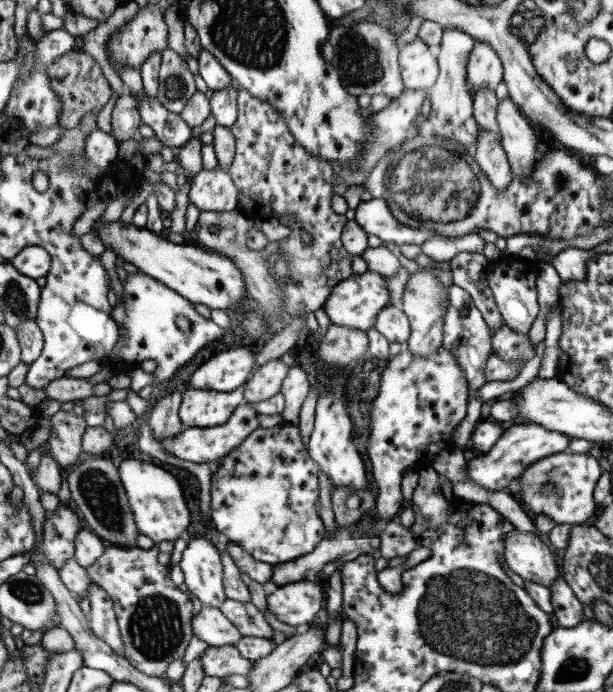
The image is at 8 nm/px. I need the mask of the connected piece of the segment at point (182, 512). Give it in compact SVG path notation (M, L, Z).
M132 458L120 462L118 472L138 534L143 534L154 544L158 544L161 541L173 542L180 532L186 531L191 519L189 519L189 510L185 507L182 484L175 476L163 467Z

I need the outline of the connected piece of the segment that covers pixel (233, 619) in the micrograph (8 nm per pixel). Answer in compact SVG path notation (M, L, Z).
M225 599L220 606L220 612L241 636L271 638L272 628L263 619L261 613L254 605L236 600Z

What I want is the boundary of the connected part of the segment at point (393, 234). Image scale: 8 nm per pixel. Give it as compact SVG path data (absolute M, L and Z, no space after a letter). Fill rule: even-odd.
M381 196L368 201L360 201L355 210L354 221L366 232L381 240L382 244L398 247L401 244L421 244L432 235L427 229L414 229L400 225L389 212L385 199Z

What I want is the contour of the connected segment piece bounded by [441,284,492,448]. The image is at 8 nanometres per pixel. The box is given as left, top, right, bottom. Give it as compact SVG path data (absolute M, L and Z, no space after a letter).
M453 284L446 287L446 293L448 296L448 305L442 316L441 346L446 348L446 350L454 356L459 370L462 372L463 378L466 380L466 416L463 418L463 422L461 422L455 430L455 444L457 444L459 448L463 448L466 446L474 427L484 418L484 402L476 397L476 392L483 386L483 384L485 384L483 367L486 365L487 359L492 354L492 350L489 328L483 320L481 313L472 303L469 294Z

